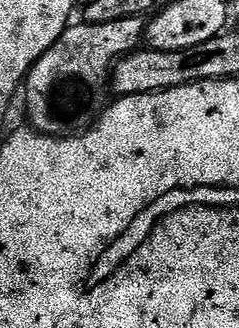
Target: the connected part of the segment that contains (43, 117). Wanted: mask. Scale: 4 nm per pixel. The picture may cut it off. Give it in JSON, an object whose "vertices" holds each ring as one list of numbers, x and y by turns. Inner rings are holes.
{"vertices":[[140,16,110,20,110,24,81,21,80,26,76,25,69,25,60,39,34,63,22,90,31,129,54,138,79,135,95,123,97,111,105,105,104,90,106,94,113,65,137,49,146,38,146,22]]}

